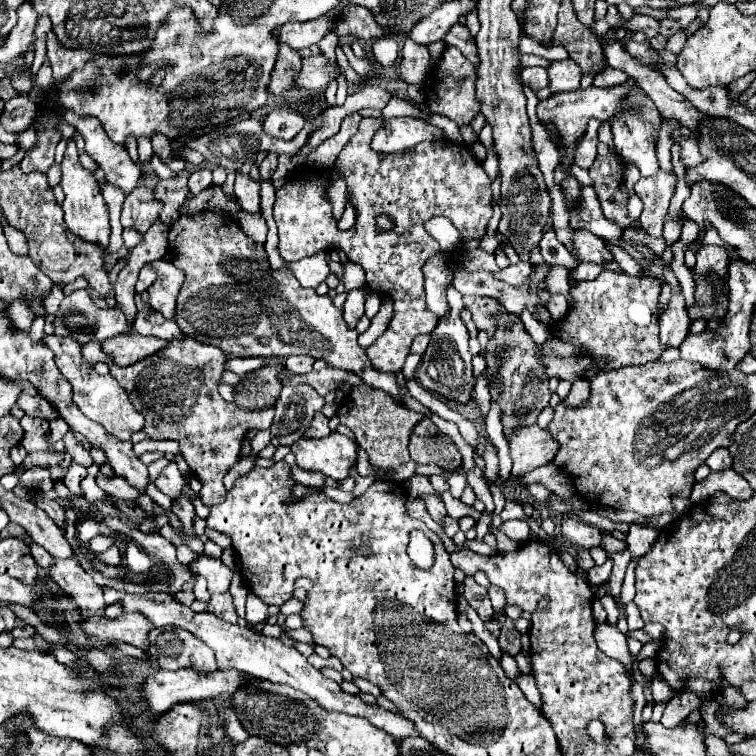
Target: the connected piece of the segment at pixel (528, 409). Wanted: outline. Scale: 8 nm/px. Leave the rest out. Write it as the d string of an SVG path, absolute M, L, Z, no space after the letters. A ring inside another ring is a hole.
M504 312L498 318L498 332L488 342L488 354L486 354L486 370L490 380L490 392L492 398L502 408L502 424L504 434L512 432L516 426L532 426L542 412L544 406L548 406L550 390L548 390L548 376L544 372L544 366L534 358L538 352L544 352L544 346L536 346L528 332L524 330L524 324L518 316L512 316ZM510 324L510 328L508 328Z

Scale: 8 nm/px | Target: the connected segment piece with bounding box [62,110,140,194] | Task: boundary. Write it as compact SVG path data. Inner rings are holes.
M64 110L62 116L84 136L86 152L104 170L106 180L118 184L126 194L132 192L138 186L140 170L138 164L130 160L126 148L112 144L112 140L108 138L108 134L96 118L80 118L72 110Z

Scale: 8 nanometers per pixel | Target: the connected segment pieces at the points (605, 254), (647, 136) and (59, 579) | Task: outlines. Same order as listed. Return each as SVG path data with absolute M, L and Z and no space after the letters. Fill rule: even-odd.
M574 232L572 250L574 250L574 258L578 262L604 264L604 262L612 260L612 254L608 252L608 248L600 240L600 236L592 236L592 232Z
M640 86L632 88L632 96L628 96L628 100L624 100L624 112L620 112L620 116L616 116L616 120L612 120L612 132L614 132L614 144L616 150L630 162L634 162L640 168L642 176L652 176L658 172L658 160L656 160L656 132L660 130L660 114L656 110L656 106L652 104L652 100L648 98L648 94L642 92Z
M54 558L50 564L52 580L70 596L74 596L82 616L104 616L104 598L100 586L74 558Z

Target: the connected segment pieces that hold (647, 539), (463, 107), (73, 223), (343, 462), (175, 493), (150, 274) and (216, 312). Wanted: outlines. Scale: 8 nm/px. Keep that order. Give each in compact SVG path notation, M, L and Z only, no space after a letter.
M632 522L628 538L626 538L626 544L628 544L630 552L632 552L632 558L640 558L642 554L646 554L650 550L650 546L654 544L656 536L658 536L658 530L648 528L646 524Z
M448 46L444 50L442 62L432 68L426 88L430 88L428 106L432 108L432 112L454 120L458 126L470 124L472 118L480 112L480 100L476 100L476 68L462 56L458 48Z
M68 138L68 148L62 160L62 182L60 182L66 200L62 204L64 210L64 222L66 226L80 236L82 240L90 240L90 242L98 242L98 244L108 244L108 236L110 236L110 224L108 224L108 206L100 194L100 186L94 178L94 174L86 168L80 166L78 162L78 152L76 152L76 140Z
M338 432L320 440L300 438L292 444L292 452L302 470L322 472L334 480L344 480L348 476L350 466L356 462L356 450L358 444Z
M170 462L162 472L160 476L156 478L156 488L164 494L168 494L170 498L178 498L180 496L180 488L184 486L184 478L178 470L178 466L174 462Z
M144 266L142 270L140 270L140 276L138 276L138 282L136 282L136 292L140 294L140 292L144 292L152 282L156 280L156 274L154 274L154 270L150 268L150 266Z
M204 210L196 216L180 216L170 226L168 242L172 252L172 264L186 274L186 280L178 294L178 306L174 316L180 330L184 330L184 336L216 346L226 356L236 356L236 358L248 358L248 356L286 358L290 354L308 354L324 360L328 366L356 372L368 386L382 388L384 392L396 396L402 402L394 374L376 372L376 368L372 368L366 348L358 346L358 332L348 328L342 310L336 308L328 296L318 296L314 288L302 288L290 270L284 268L284 272L274 272L266 260L264 248L254 246L252 240L240 230L240 226L228 214Z

